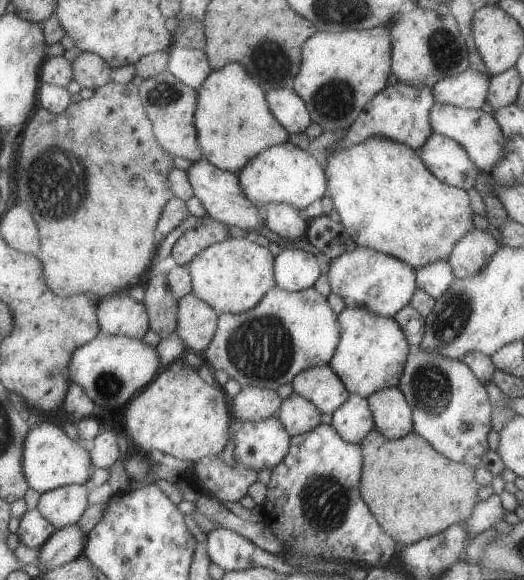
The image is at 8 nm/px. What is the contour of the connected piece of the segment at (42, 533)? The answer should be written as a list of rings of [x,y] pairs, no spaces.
[[[35,508],[27,510],[21,516],[17,534],[23,545],[39,551],[51,536],[54,536],[57,529],[38,508]]]

